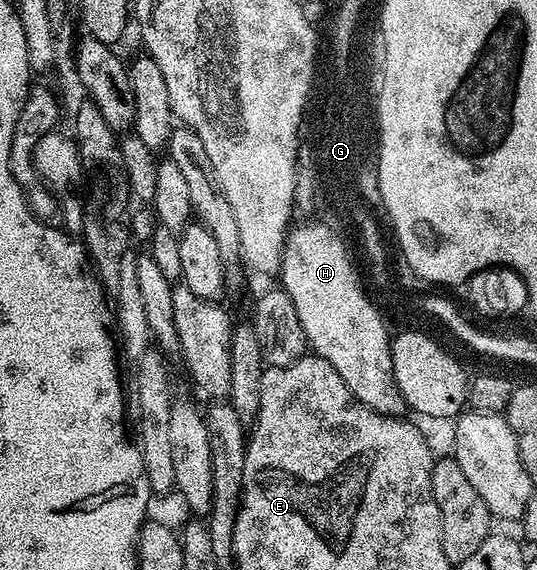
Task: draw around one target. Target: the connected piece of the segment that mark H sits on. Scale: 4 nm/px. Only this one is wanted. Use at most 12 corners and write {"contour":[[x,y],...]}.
{"contour":[[297,222],[281,253],[308,349],[367,408],[404,415],[391,333],[337,238]]}

